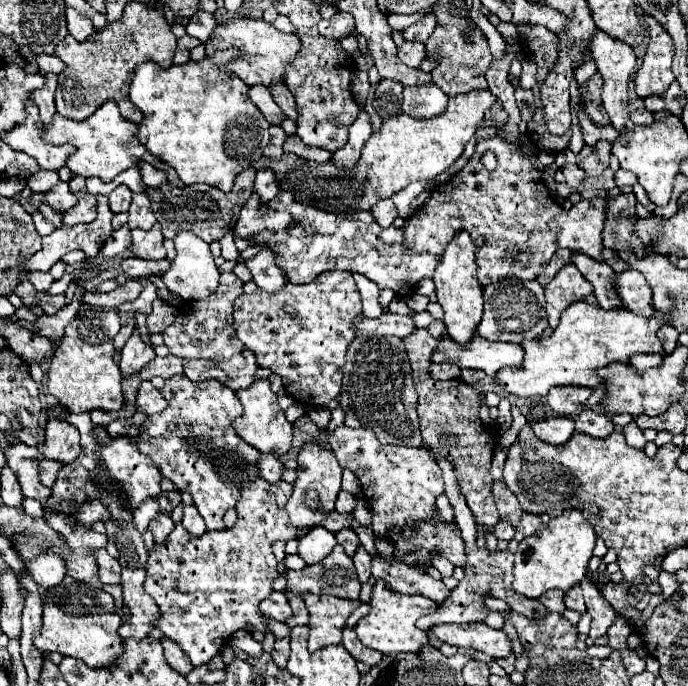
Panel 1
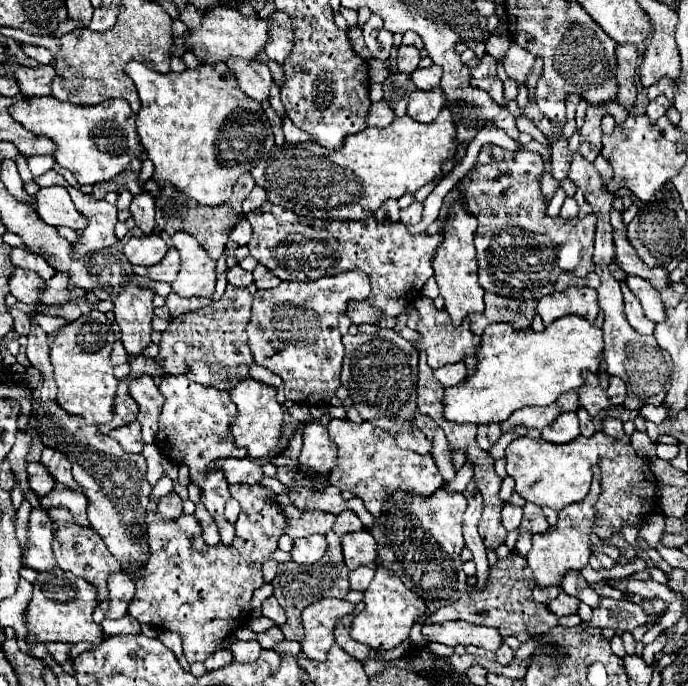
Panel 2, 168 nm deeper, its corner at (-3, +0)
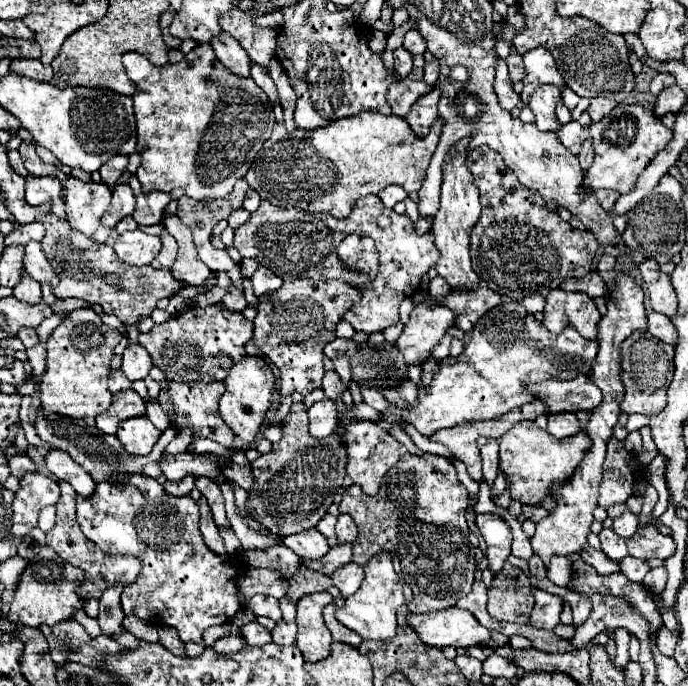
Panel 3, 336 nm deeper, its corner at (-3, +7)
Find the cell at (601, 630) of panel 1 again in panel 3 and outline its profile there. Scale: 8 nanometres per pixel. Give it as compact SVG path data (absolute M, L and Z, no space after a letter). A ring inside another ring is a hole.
M552 557L548 567L548 579L558 587L568 587L568 583L574 579L572 561L568 557Z

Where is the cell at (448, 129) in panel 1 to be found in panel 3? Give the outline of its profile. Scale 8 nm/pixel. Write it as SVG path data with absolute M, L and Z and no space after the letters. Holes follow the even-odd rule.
M362 111L324 129L288 133L276 125L256 161L250 165L248 185L272 205L300 207L308 213L328 213L344 219L354 203L366 195L378 195L388 185L400 185L408 193L420 191L428 161L440 141L444 119L438 117L426 137L418 137L404 117Z

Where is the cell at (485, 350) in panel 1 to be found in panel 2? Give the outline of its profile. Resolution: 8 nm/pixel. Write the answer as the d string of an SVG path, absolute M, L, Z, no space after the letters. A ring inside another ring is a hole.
M420 296L414 302L414 306L420 312L420 320L418 320L418 328L416 328L420 338L414 342L414 348L418 352L426 352L430 368L440 368L446 362L460 362L464 356L474 356L476 354L480 338L470 332L466 320L464 320L464 324L460 324L460 328L452 326L452 320L450 320L448 312L446 310L436 310L434 304L432 304L432 298L428 298L428 296Z

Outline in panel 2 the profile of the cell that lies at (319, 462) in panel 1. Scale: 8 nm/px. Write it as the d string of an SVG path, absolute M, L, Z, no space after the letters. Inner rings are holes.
M318 422L306 424L300 464L318 476L332 472L336 466L336 444L330 440L326 426Z

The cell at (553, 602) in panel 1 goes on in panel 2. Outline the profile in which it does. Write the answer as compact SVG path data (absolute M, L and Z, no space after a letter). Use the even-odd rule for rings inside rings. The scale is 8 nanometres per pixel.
M554 586L554 588L534 588L534 598L538 600L538 602L542 602L542 604L548 604L550 600L554 600L556 596L560 594L560 588L558 586Z

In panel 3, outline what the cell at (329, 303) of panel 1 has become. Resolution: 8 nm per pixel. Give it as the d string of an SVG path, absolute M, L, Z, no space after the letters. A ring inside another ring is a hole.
M296 279L284 281L276 291L258 297L258 315L254 319L254 345L278 367L280 371L280 393L294 392L306 396L322 387L324 369L324 347L336 337L336 323L342 315L358 303L362 291L346 281L312 281Z

